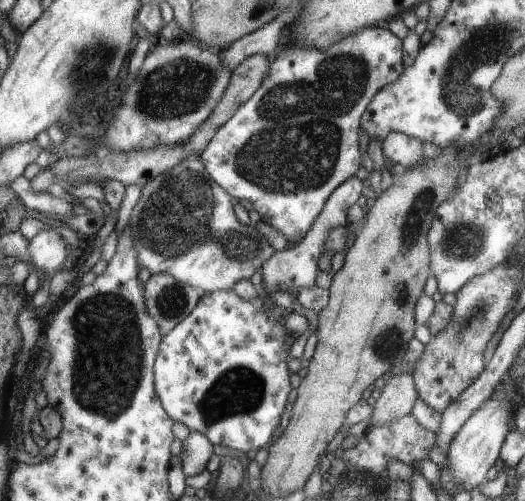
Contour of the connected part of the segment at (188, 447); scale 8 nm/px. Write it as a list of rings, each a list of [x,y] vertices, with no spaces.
[[[190,431],[182,440],[182,449],[178,455],[181,470],[185,477],[198,475],[211,456],[212,444],[205,438],[203,433]]]

